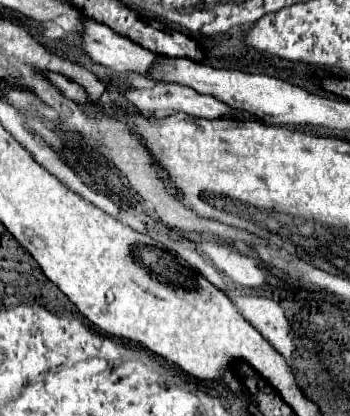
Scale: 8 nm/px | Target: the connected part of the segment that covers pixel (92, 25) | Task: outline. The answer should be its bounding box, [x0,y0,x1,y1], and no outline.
[80,20,158,76]

